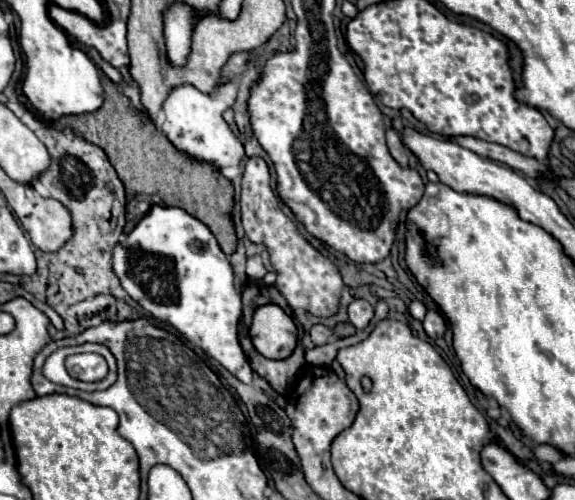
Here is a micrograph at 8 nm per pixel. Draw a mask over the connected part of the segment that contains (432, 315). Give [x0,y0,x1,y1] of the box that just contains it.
[423,310,447,338]

